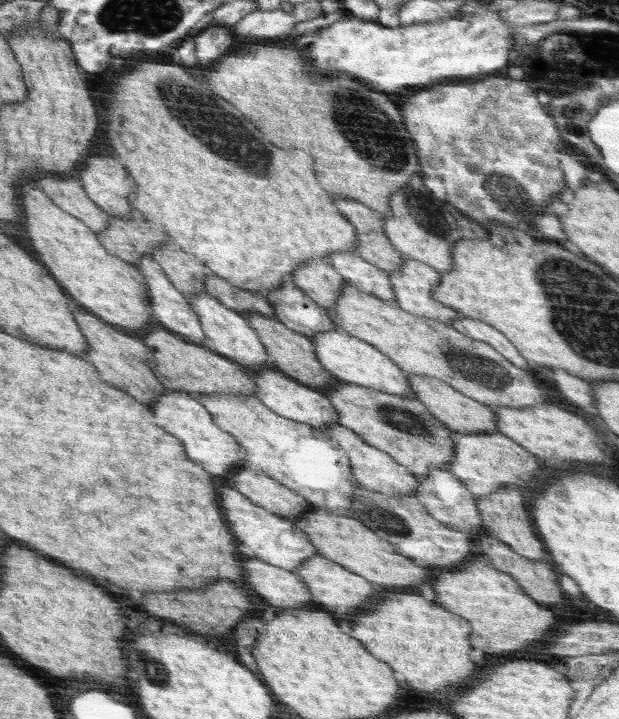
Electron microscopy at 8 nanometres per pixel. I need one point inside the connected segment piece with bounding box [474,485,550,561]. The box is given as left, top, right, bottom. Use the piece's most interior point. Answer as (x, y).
(503, 513)

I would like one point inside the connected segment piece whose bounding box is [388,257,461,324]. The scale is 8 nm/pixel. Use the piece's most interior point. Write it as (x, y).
(412, 285)

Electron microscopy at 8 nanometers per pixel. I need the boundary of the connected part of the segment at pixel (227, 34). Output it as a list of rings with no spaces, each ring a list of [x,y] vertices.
[[[210,26],[202,30],[194,38],[196,45],[196,58],[202,70],[208,70],[218,64],[218,60],[228,54],[230,46],[234,46],[233,33],[222,26]]]

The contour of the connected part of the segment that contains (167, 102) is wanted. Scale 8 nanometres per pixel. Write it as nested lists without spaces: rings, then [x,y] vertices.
[[[158,62],[136,64],[126,74],[118,74],[114,78],[114,88],[112,88],[112,92],[110,92],[108,100],[106,100],[106,112],[108,112],[106,119],[108,142],[112,144],[114,152],[120,154],[118,160],[124,162],[124,168],[128,168],[128,172],[132,172],[135,179],[136,189],[130,196],[135,212],[144,219],[148,218],[152,222],[162,224],[166,228],[166,232],[176,240],[176,245],[180,246],[182,250],[188,248],[190,256],[200,258],[202,264],[206,264],[214,274],[228,280],[236,288],[244,288],[244,290],[264,295],[268,290],[280,288],[282,282],[291,279],[290,276],[296,272],[296,268],[306,264],[308,260],[324,260],[330,254],[340,252],[340,250],[353,253],[359,246],[355,226],[338,212],[338,208],[334,206],[334,200],[330,198],[330,194],[320,188],[320,184],[316,180],[316,174],[314,174],[314,158],[310,154],[306,154],[306,152],[300,152],[300,150],[282,152],[280,148],[272,146],[250,124],[250,120],[246,120],[232,104],[228,104],[226,100],[216,96],[202,78],[190,76],[186,72],[186,68],[176,66],[176,64],[158,64]]]

